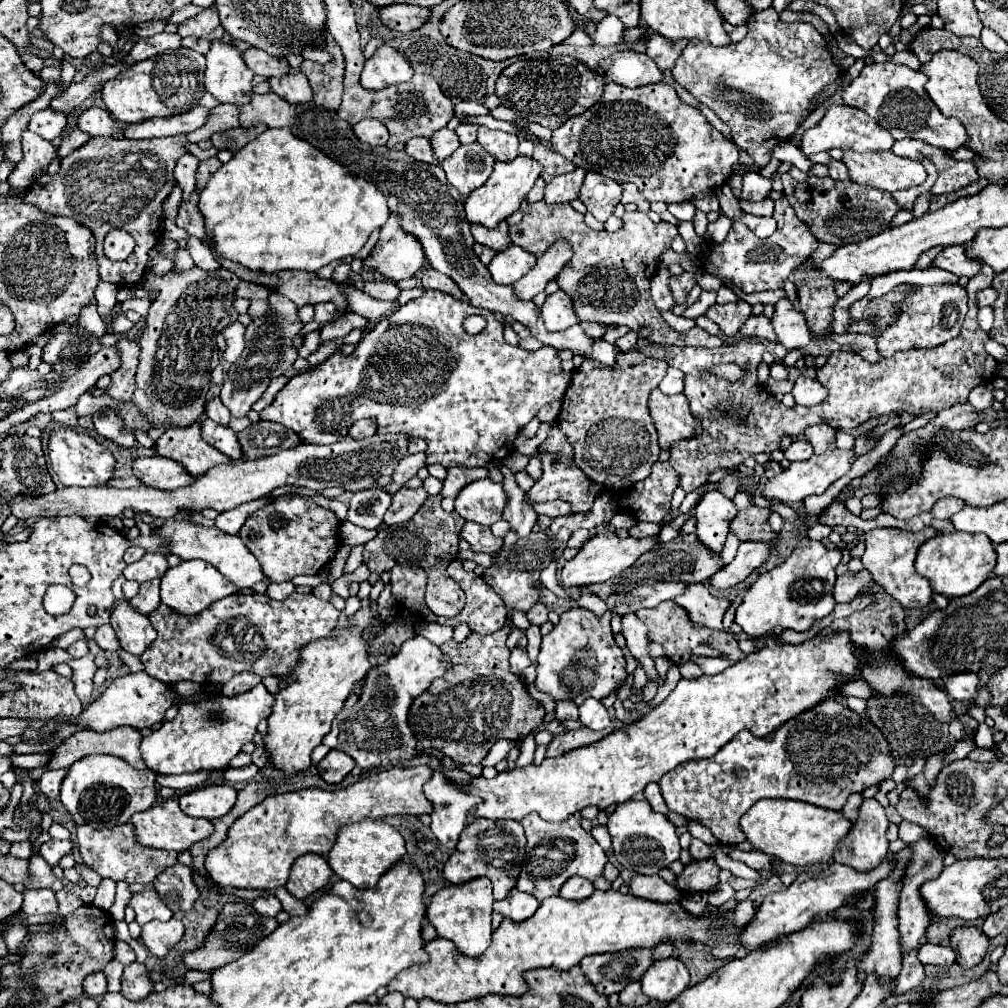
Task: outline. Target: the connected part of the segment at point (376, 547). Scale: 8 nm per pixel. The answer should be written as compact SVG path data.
M429 496L427 502L419 508L419 514L411 522L405 522L403 526L391 526L385 530L379 530L373 540L365 544L363 550L363 564L371 572L385 572L393 566L419 566L427 572L427 606L433 614L453 618L463 610L465 594L463 590L447 578L447 566L451 560L457 558L459 550L459 532L465 524L463 518L459 518L455 512L445 512L441 508L443 496Z

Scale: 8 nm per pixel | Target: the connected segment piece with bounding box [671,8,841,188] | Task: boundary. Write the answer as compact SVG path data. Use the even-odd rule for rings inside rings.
M767 8L763 12L753 12L747 26L749 26L747 38L737 44L711 46L709 42L689 42L683 48L681 56L677 58L675 66L671 68L673 80L679 86L683 86L687 92L691 92L701 104L711 108L731 128L735 144L747 150L749 156L755 160L757 168L741 166L741 172L729 178L731 188L743 186L743 174L747 170L759 172L759 168L769 164L771 150L781 142L789 140L791 134L797 130L799 122L807 118L809 102L841 74L839 66L833 64L825 38L811 24L805 24L805 22L785 24L779 20L779 14L775 12L775 8Z

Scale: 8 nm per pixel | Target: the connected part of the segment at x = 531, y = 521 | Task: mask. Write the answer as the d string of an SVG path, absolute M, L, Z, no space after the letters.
M501 466L501 472L505 476L503 480L503 490L507 492L507 506L503 510L503 518L511 524L511 528L517 532L519 538L527 536L531 532L531 528L535 526L537 514L535 510L527 504L525 500L525 492L517 486L513 472L507 466Z

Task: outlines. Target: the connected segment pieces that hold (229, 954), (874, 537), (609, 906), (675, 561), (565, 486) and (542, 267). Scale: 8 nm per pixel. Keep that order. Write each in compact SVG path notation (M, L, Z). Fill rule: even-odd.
M225 904L217 916L217 922L213 924L207 940L203 942L201 948L191 950L191 952L183 952L183 964L191 970L203 970L203 972L211 972L219 966L229 964L233 958L239 958L241 954L245 954L245 948L233 948L233 938L265 938L269 936L275 928L277 928L277 920L275 918L263 918L255 912L255 908L251 904Z
M877 528L865 534L865 554L861 558L863 566L871 572L871 578L885 588L901 606L905 608L923 608L933 602L933 590L927 578L919 576L915 570L915 556L919 546L937 536L937 530L921 530L921 532L907 532L899 528Z
M595 890L593 896L581 902L553 896L553 898L545 898L539 910L525 922L503 918L501 926L493 932L491 946L481 956L471 958L459 954L451 940L435 938L427 942L425 950L429 954L429 962L425 966L411 966L411 970L403 970L403 974L397 974L397 978L393 978L387 988L389 992L399 990L403 996L415 1000L431 998L445 1004L465 1002L487 994L521 996L527 992L527 984L523 982L525 970L531 968L571 970L585 956L621 952L629 948L653 948L661 940L703 942L711 946L715 958L733 960L745 952L739 946L739 932L743 924L747 924L753 916L755 916L755 906L751 900L739 902L737 908L727 914L721 914L719 910L711 910L709 914L695 918L689 916L679 906L679 902L659 904L629 894L621 894L619 890L607 890L607 892Z
M679 534L675 540L663 544L663 550L655 550L655 554L643 554L643 558L639 558L639 562L635 562L635 566L631 566L631 570L623 570L623 574L619 574L619 578L611 578L607 582L591 584L587 588L589 588L591 594L599 596L601 600L607 600L613 592L625 594L627 590L633 590L635 586L641 586L641 584L651 586L655 582L705 582L721 566L723 566L721 556L707 550L697 540L695 534Z
M541 454L543 476L535 482L535 486L527 492L529 504L547 502L547 500L565 500L571 504L571 512L589 512L595 496L589 494L589 486L593 484L579 466L573 464L573 458L555 458L555 454Z
M567 240L553 242L545 250L545 254L541 254L537 258L537 264L529 270L529 274L525 274L521 280L517 280L513 284L515 294L521 300L533 300L533 296L543 292L547 282L551 282L563 270L563 266L567 266L569 260L571 260L571 246L569 246L569 242Z

